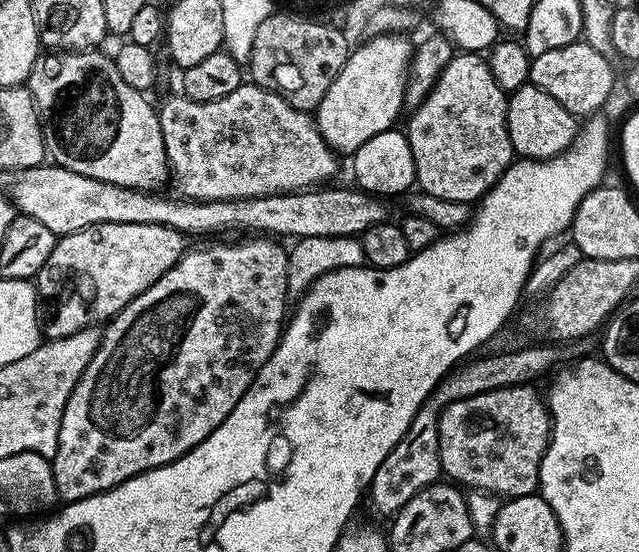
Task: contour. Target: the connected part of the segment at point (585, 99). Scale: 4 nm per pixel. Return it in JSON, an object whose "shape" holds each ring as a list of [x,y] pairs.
{"shape":[[[583,40],[556,48],[553,52],[544,52],[541,56],[530,59],[529,85],[540,88],[552,96],[568,112],[575,116],[594,116],[610,98],[614,90],[614,70],[610,67],[611,59],[596,52]]]}

